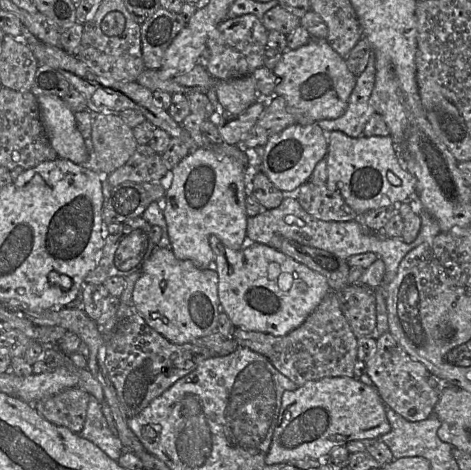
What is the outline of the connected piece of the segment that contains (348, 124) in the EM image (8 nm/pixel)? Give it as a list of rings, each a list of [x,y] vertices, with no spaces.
[[[371,48],[367,66],[356,79],[355,87],[350,94],[343,115],[336,119],[322,119],[316,123],[326,132],[340,131],[352,138],[363,135],[366,123],[376,113],[369,103],[374,84],[375,56]]]

